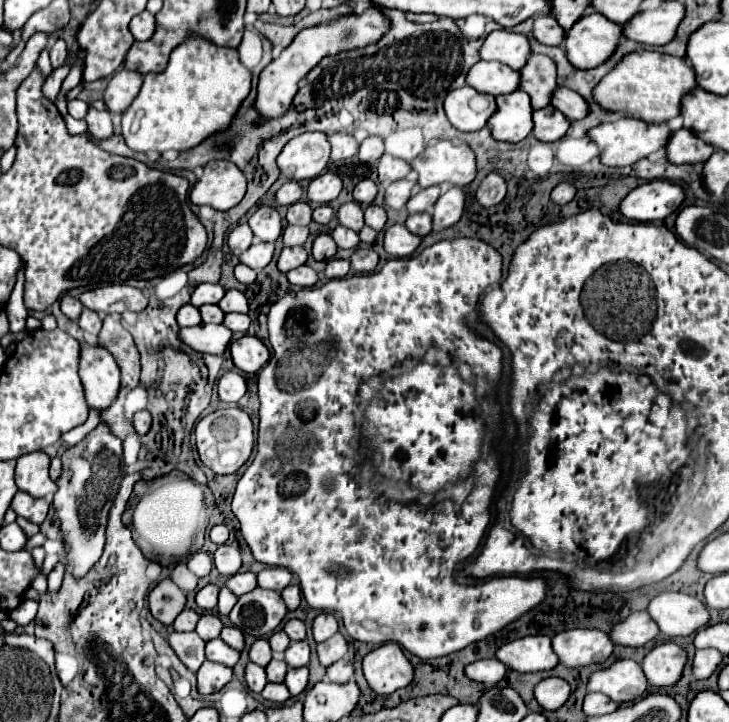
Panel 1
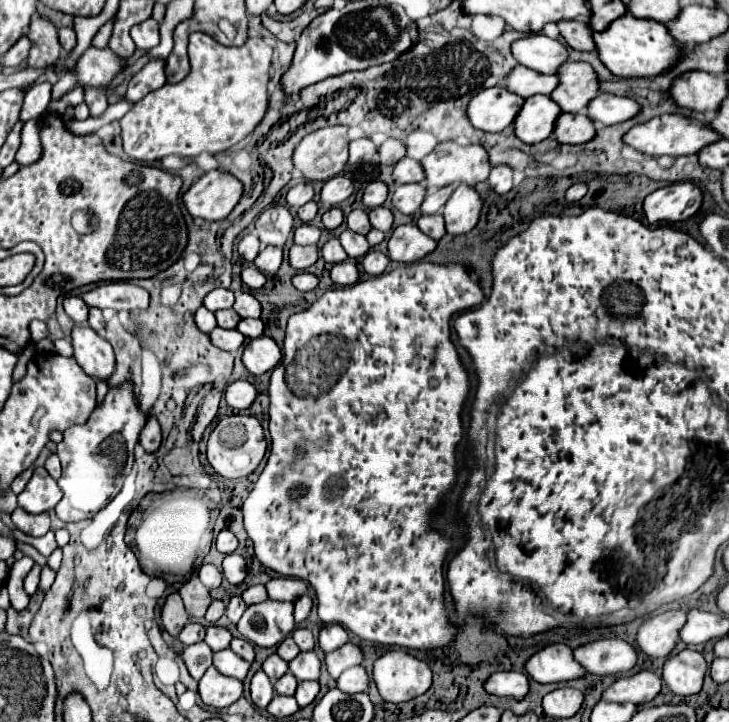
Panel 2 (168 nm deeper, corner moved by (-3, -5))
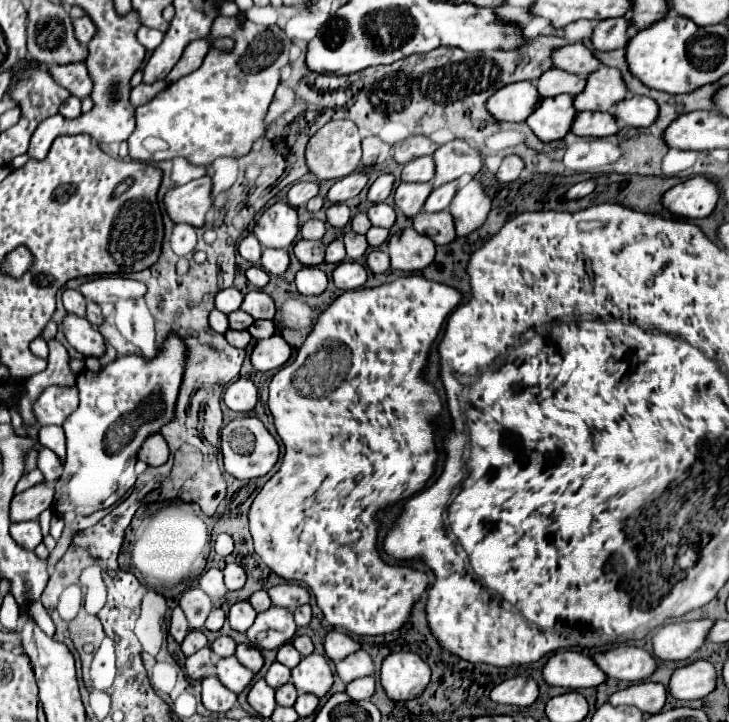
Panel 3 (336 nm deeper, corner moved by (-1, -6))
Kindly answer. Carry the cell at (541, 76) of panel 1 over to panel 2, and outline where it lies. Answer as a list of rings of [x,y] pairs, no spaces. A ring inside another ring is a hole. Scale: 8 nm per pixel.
[[[566,61],[556,71],[558,85],[550,93],[554,103],[568,113],[584,113],[588,101],[598,93],[598,79],[588,63]]]

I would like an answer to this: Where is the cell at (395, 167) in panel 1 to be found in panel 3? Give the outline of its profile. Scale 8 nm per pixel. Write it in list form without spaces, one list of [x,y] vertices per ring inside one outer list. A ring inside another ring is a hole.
[[[420,156],[404,166],[402,182],[430,182],[434,178],[436,164],[432,156]]]

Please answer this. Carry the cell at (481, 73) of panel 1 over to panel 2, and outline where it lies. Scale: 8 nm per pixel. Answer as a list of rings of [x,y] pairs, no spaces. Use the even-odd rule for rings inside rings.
[[[516,65],[504,79],[504,87],[510,93],[516,93],[524,99],[538,95],[538,93],[548,95],[556,87],[556,83],[558,83],[556,75],[540,75],[536,71],[528,71],[526,67],[520,67],[520,65]]]

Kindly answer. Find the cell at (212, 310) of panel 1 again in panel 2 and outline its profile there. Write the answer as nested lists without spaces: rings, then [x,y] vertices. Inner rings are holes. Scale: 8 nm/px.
[[[226,309],[226,311],[216,311],[216,323],[222,329],[236,329],[236,323],[240,321],[240,315],[236,315],[234,309]]]

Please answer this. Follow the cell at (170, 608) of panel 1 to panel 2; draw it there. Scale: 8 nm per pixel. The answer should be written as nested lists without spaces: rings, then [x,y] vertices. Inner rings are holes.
[[[172,593],[166,597],[164,605],[162,605],[162,611],[160,611],[160,619],[162,619],[162,625],[164,629],[170,633],[170,635],[178,635],[182,631],[182,627],[188,623],[188,613],[184,609],[184,603],[180,599],[178,593]]]

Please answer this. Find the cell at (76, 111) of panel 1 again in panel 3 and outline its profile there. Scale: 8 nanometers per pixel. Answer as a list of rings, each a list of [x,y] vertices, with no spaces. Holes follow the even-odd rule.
[[[70,96],[58,110],[64,118],[78,118],[80,116],[80,100],[76,96]]]

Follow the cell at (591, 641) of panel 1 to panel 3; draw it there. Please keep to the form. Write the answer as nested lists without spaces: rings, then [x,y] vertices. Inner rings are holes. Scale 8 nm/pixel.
[[[616,646],[610,652],[596,654],[594,662],[610,676],[616,680],[624,682],[640,682],[648,680],[656,668],[658,668],[658,658],[652,656],[650,652],[636,648],[636,646]]]

